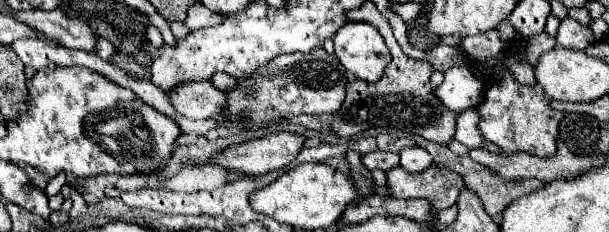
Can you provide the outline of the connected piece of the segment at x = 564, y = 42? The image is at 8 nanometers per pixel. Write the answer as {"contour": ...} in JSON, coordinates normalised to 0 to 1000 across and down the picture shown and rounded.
{"contour":[[[928,73],[918,108],[918,134],[915,134],[915,185],[921,203],[934,203],[934,211],[947,211],[947,220],[957,220],[964,211],[970,185],[974,185],[974,142],[967,116],[957,116],[951,108],[944,82],[938,73]]]}

